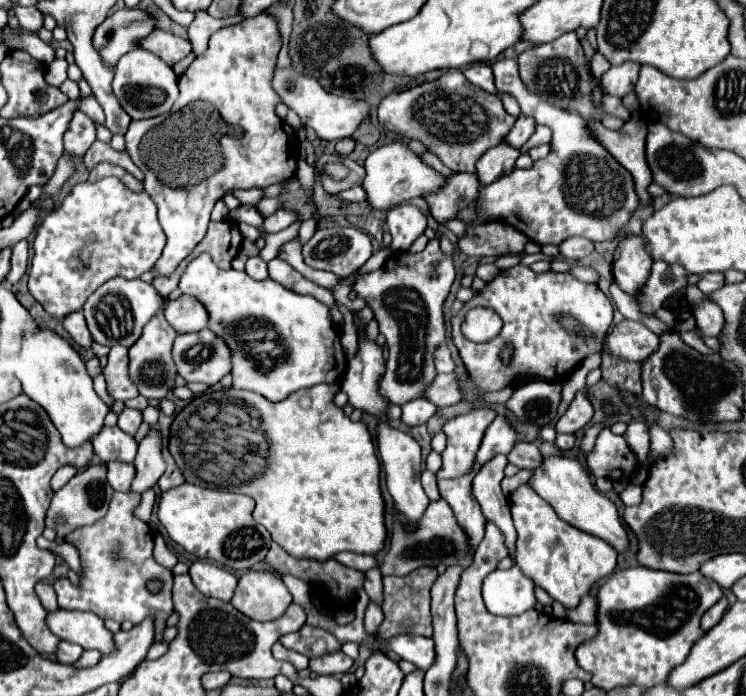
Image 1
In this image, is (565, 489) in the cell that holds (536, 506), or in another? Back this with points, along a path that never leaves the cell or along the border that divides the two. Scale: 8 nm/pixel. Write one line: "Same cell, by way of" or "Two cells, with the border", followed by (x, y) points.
Two cells, with the border (528, 483), (540, 493), (543, 500), (546, 500), (553, 507), (553, 510), (555, 510), (561, 520), (584, 533), (594, 536)

